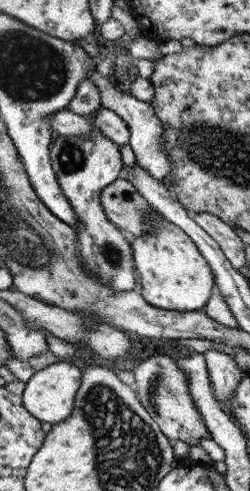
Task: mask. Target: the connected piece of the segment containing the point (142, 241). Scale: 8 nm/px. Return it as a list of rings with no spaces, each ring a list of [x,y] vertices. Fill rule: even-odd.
[[[150,212],[152,232],[130,238],[132,263],[141,284],[140,296],[150,306],[167,311],[200,311],[215,284],[211,268],[190,237],[160,213]]]

